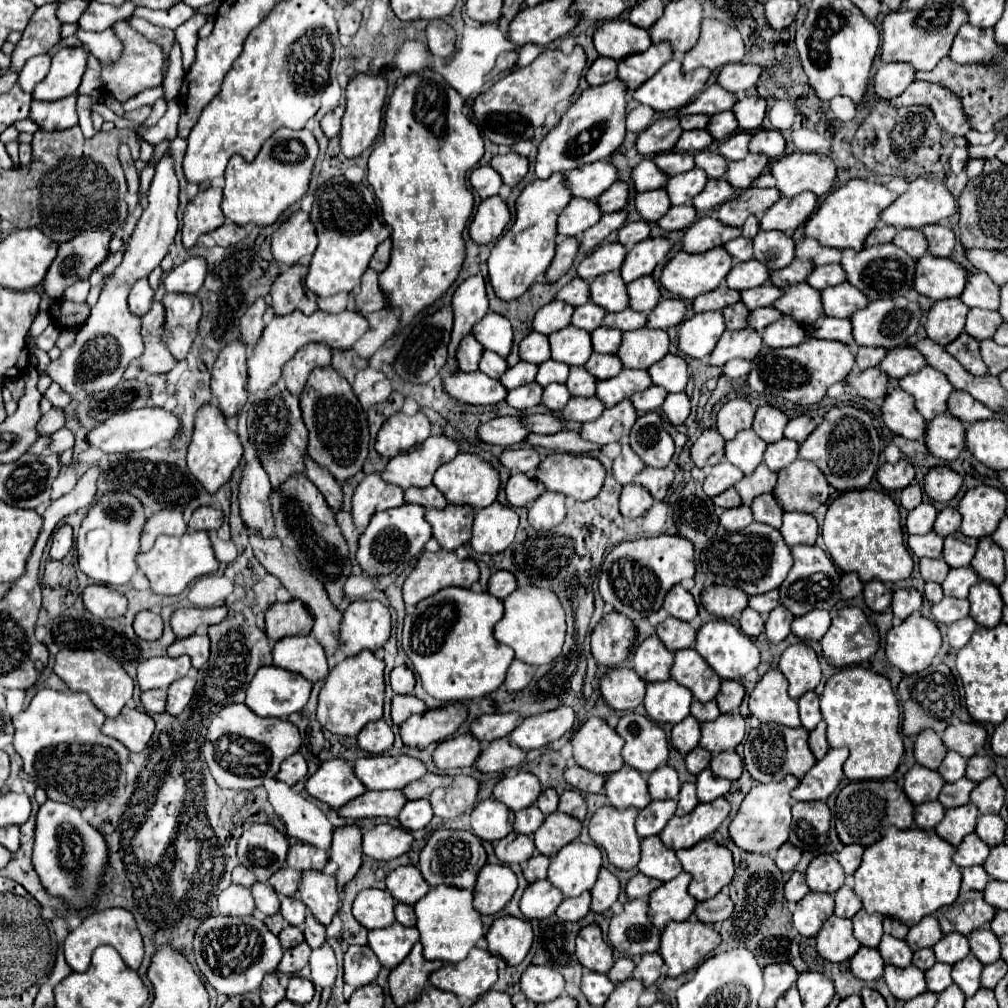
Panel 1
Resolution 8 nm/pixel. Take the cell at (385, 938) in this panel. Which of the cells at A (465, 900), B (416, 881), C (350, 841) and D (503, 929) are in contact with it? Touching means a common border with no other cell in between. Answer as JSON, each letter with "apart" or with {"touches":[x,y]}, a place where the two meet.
{"A":{"touches":[418,933]},"B":"apart","C":"apart","D":"apart"}

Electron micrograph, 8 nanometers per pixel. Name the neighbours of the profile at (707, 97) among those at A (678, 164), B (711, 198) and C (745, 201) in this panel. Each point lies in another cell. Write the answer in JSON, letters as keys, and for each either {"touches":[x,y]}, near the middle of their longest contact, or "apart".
{"A":"apart","B":"apart","C":"apart"}

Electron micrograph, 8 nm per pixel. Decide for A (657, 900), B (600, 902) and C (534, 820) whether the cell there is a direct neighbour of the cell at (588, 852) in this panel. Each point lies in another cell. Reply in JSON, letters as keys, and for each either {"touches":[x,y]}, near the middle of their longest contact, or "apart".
{"A":"apart","B":{"touches":[596,879]},"C":"apart"}

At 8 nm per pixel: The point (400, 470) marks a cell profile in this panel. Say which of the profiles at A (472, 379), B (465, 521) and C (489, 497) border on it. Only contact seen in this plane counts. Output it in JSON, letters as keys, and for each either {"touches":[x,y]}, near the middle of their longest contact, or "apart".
{"A":"apart","B":"apart","C":{"touches":[441,465]}}

